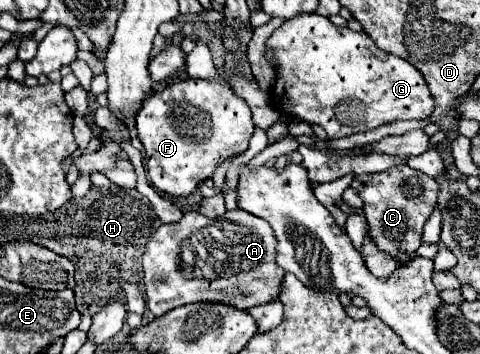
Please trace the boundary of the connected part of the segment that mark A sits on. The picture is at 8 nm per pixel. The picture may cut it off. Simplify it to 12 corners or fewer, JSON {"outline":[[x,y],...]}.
{"outline":[[242,209],[162,225],[142,265],[156,317],[278,297],[272,227]]}

